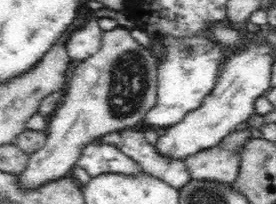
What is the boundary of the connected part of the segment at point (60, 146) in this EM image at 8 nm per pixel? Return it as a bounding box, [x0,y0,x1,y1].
[18,27,159,188]

